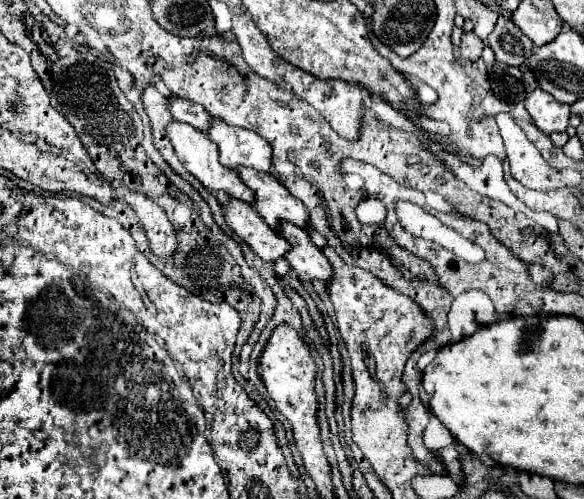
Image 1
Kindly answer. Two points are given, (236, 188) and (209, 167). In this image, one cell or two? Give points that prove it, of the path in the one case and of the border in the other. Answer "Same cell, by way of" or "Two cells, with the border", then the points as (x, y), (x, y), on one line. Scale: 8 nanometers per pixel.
Same cell, by way of (217, 182)

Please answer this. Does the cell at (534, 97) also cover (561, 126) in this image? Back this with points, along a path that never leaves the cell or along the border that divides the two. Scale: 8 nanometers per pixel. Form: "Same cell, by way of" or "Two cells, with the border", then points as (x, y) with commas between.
Same cell, by way of (549, 121), (553, 127)

